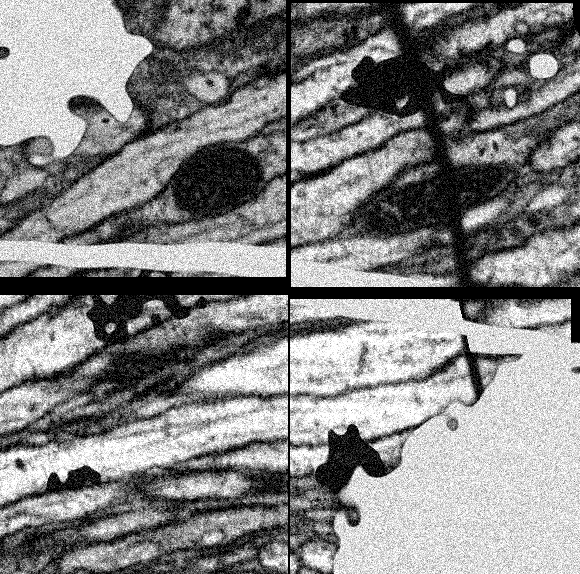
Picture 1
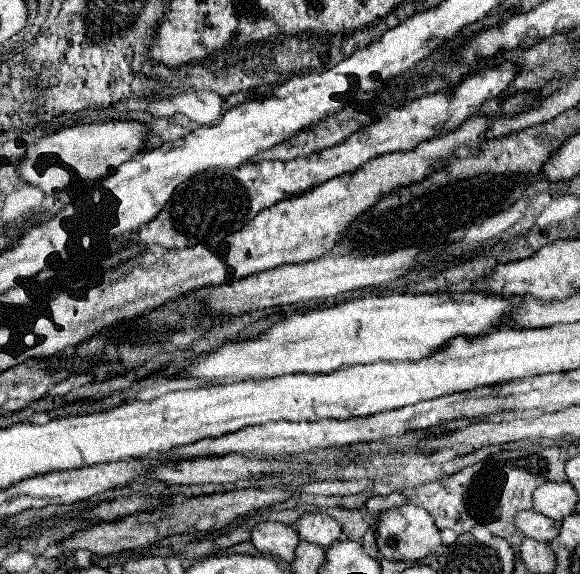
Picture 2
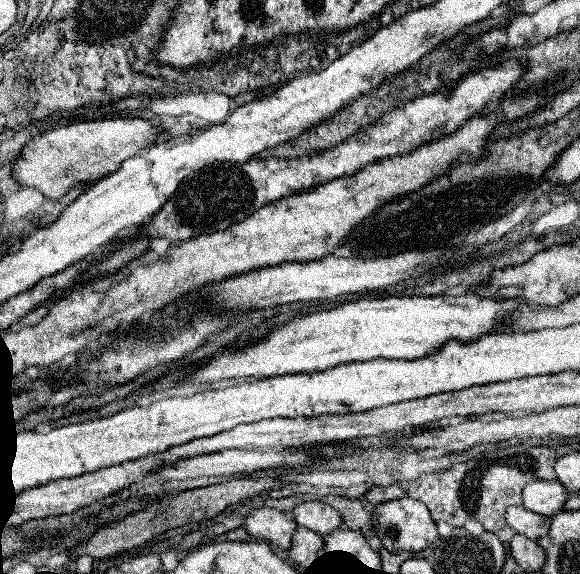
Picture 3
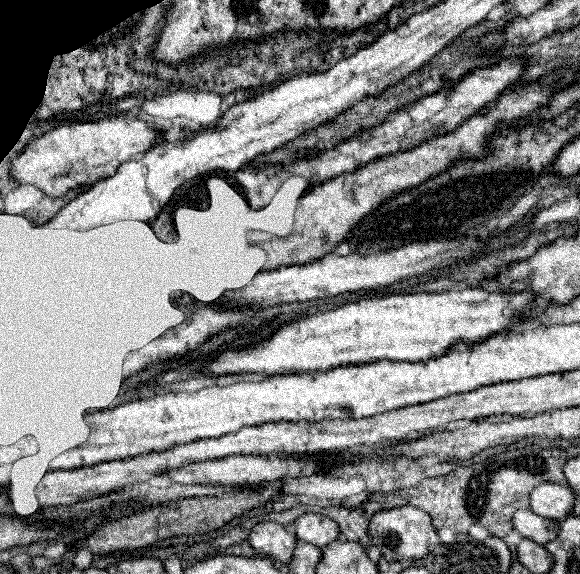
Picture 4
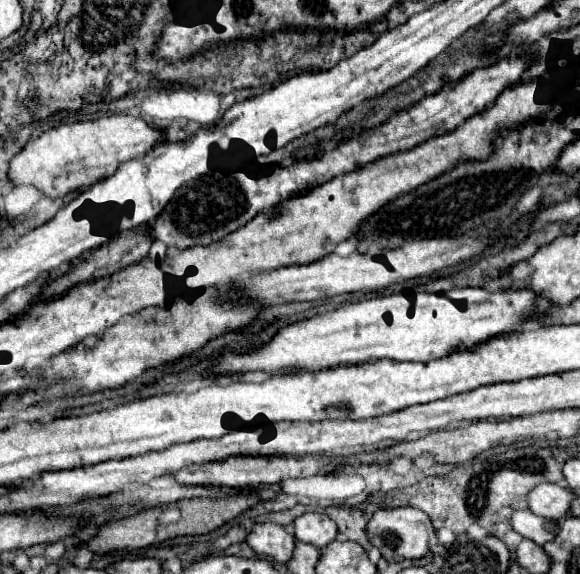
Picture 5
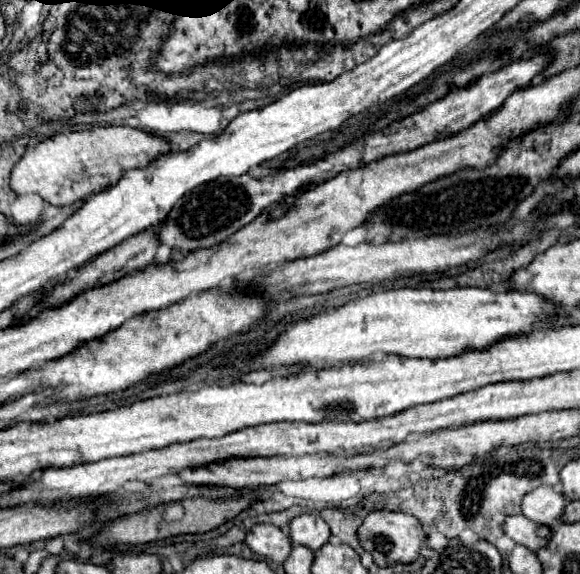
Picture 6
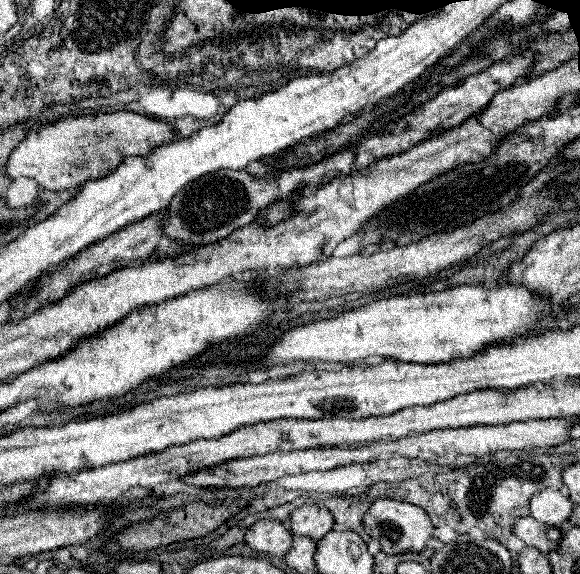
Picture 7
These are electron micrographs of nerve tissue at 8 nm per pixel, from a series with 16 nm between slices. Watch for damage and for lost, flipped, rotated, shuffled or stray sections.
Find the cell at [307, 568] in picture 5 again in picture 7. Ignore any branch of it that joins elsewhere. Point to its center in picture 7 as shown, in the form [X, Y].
[300, 557]

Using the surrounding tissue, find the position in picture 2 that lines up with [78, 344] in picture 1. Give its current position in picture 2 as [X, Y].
[79, 324]

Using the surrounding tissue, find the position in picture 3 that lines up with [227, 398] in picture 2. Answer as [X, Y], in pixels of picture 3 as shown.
[221, 401]

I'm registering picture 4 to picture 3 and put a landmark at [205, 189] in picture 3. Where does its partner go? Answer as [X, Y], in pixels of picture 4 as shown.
[198, 200]

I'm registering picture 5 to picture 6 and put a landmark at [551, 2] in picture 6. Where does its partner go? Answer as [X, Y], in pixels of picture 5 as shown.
[537, 0]

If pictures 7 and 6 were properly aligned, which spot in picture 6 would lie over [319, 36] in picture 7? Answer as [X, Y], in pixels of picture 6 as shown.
[319, 48]

